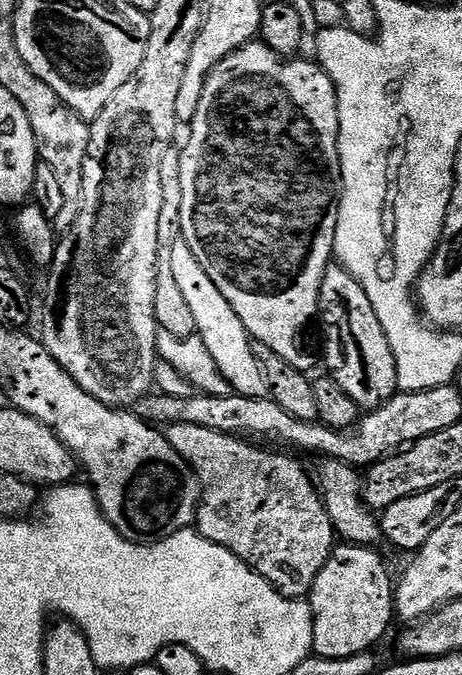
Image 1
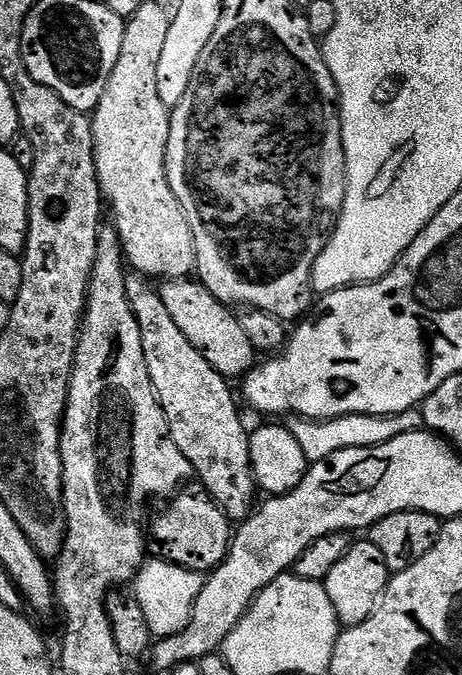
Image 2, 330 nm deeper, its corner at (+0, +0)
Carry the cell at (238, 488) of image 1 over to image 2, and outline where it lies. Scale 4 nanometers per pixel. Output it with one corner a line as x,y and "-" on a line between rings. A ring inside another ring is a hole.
139,274
129,275
126,279
126,294
134,314
138,318
138,326
142,330
142,350
146,354
146,366
150,370
150,382
156,391
158,402
166,414
166,422
170,426
170,438
174,438
174,446
186,454
195,479
199,481
213,502
226,513
229,521
240,522
253,511
252,495
257,495
256,479
252,477
250,462
249,429
244,429
244,420
236,409
236,400
232,397
229,381
194,346
186,339
186,334
174,326
174,318
166,314
166,306
162,302
159,291
145,277

